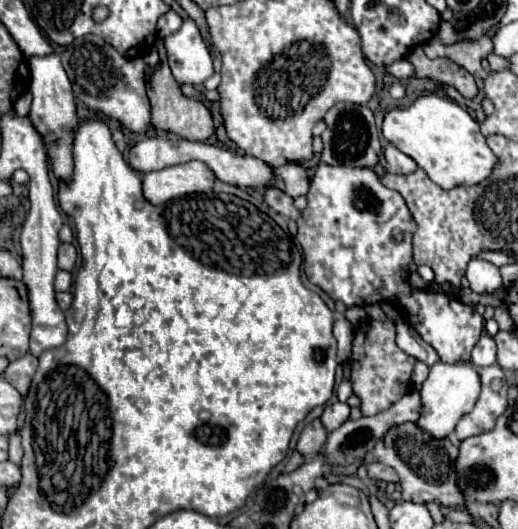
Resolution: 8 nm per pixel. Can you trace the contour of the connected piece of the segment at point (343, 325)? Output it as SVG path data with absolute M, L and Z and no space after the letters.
M336 318L334 322L334 338L338 342L338 362L348 362L350 360L350 346L352 346L352 324L346 318Z

